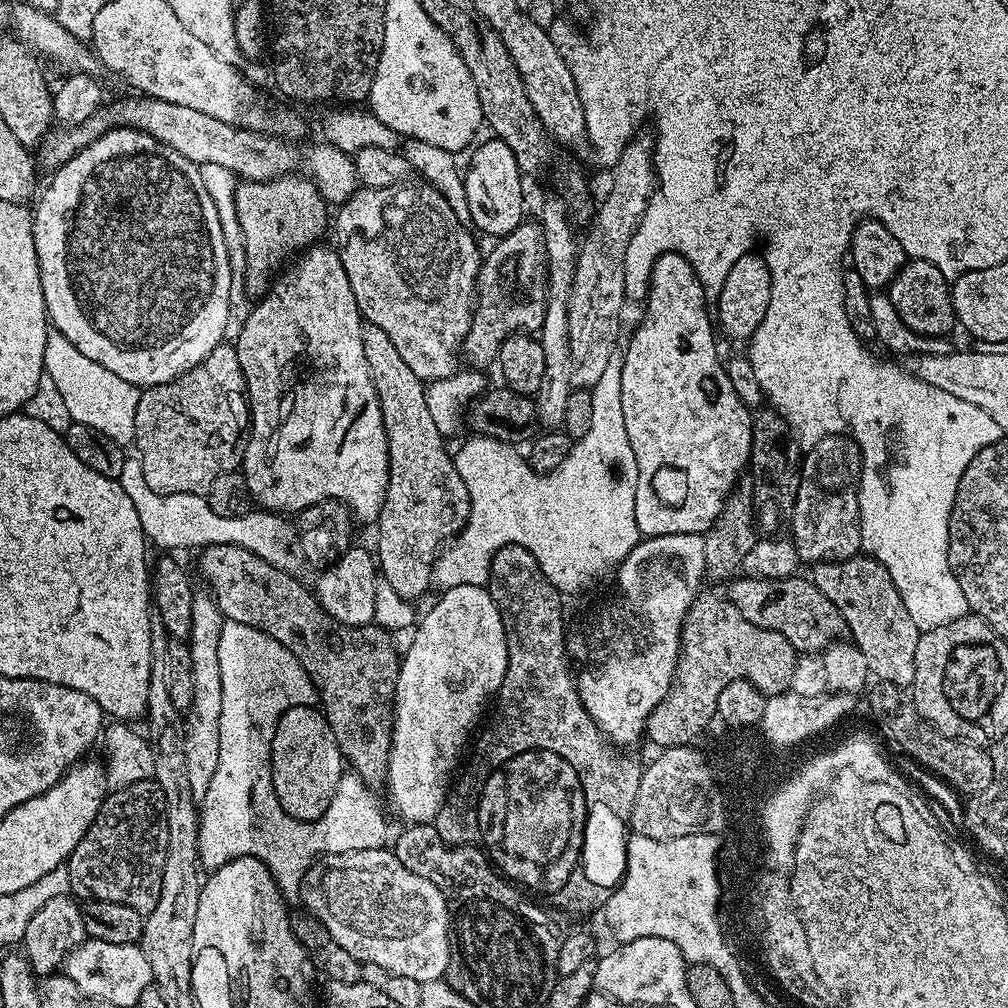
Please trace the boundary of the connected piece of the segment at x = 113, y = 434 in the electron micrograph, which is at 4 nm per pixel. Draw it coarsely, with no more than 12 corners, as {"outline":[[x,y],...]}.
{"outline":[[53,327],[44,375],[73,424],[135,441],[141,389]]}

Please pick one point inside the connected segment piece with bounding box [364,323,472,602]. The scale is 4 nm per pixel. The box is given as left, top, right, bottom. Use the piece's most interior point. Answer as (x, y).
(428, 505)

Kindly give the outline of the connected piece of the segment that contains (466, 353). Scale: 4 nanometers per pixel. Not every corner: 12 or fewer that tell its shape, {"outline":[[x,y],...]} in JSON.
{"outline":[[522,222],[483,257],[473,369],[502,342],[539,333],[548,299],[544,234]]}

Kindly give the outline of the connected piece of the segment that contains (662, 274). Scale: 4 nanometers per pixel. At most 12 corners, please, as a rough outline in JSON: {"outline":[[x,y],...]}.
{"outline":[[680,252],[622,352],[641,537],[705,533],[753,413]]}

